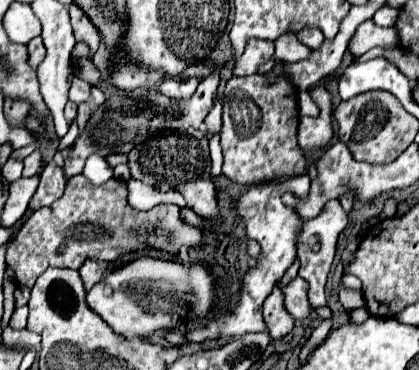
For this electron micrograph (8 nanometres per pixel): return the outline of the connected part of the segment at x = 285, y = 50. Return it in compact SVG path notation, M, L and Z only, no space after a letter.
M286 33L274 41L275 52L271 59L257 69L257 73L264 74L271 71L274 63L278 60L284 62L296 62L309 58L312 49L303 45L293 33Z

